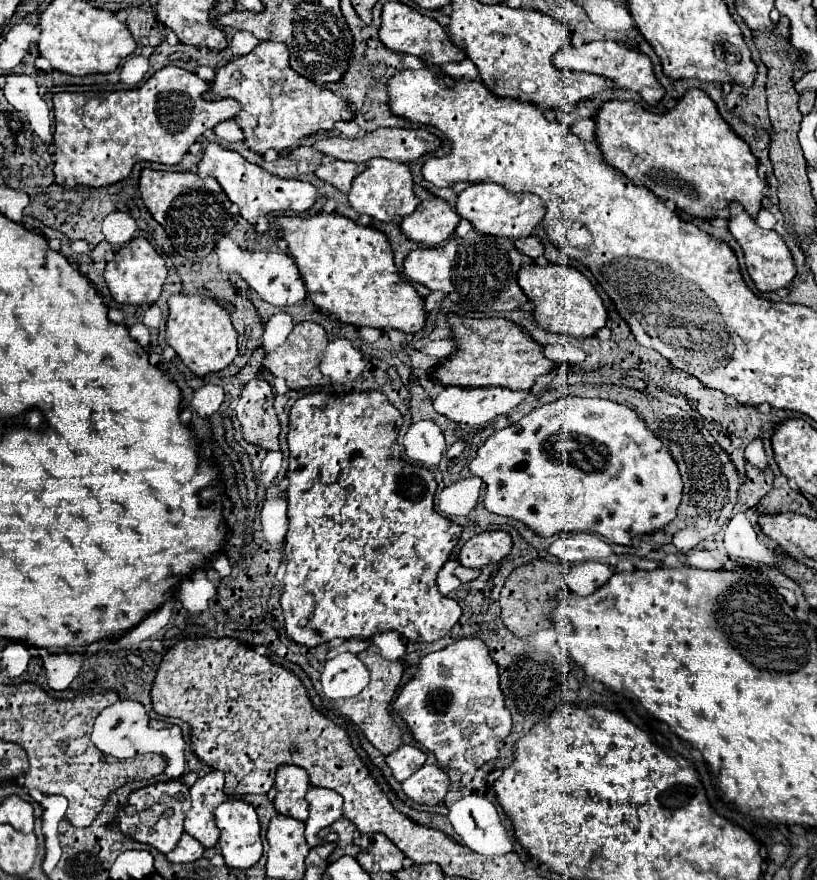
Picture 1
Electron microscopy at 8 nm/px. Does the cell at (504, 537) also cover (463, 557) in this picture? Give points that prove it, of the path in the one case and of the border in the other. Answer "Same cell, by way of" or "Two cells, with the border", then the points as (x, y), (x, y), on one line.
Same cell, by way of (499, 551), (465, 551)

